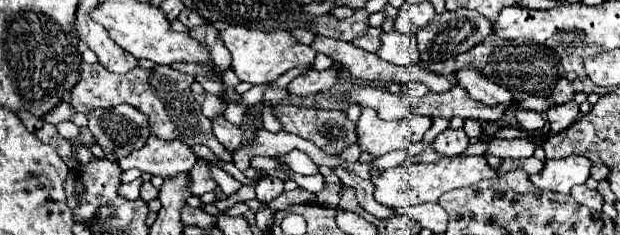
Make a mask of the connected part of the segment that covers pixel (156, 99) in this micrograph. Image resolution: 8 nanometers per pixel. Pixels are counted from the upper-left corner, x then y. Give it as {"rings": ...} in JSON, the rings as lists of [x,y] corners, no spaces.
{"rings":[[[100,62],[98,64],[82,64],[80,66],[80,80],[76,88],[72,88],[70,98],[76,112],[88,114],[94,108],[112,108],[116,104],[130,104],[150,116],[150,132],[158,138],[172,140],[178,138],[184,144],[206,144],[214,154],[220,154],[222,160],[232,162],[232,154],[222,148],[212,134],[212,122],[200,112],[200,104],[194,100],[190,92],[190,84],[194,82],[192,76],[176,72],[170,66],[154,66],[154,70],[134,68],[128,74],[114,74],[108,72]]]}

